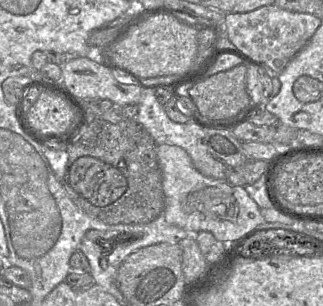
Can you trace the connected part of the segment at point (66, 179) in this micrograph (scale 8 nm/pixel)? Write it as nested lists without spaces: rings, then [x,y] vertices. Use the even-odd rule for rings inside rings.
[[[100,118],[89,119],[67,146],[68,162],[59,182],[72,201],[93,219],[109,225],[147,224],[165,209],[157,146],[136,120],[113,124]]]

